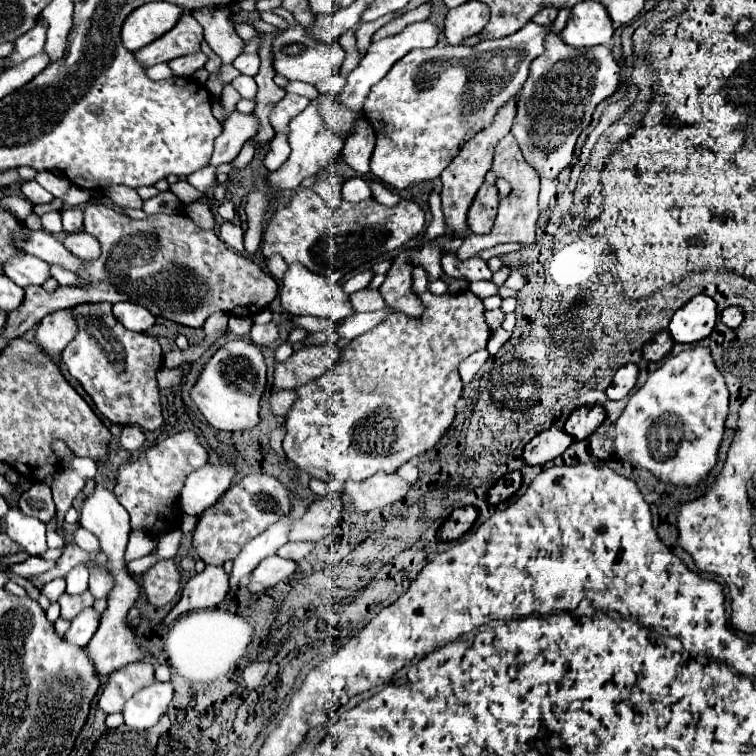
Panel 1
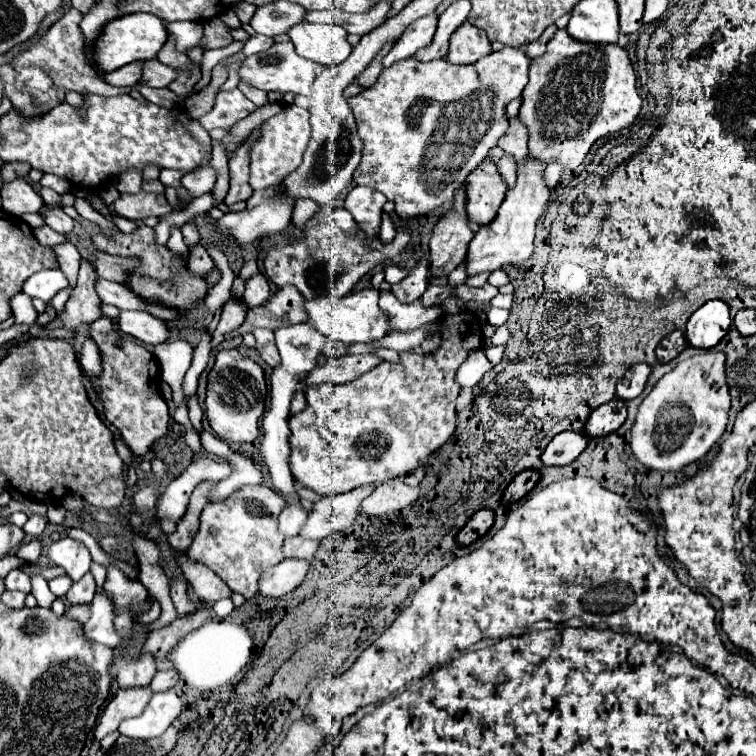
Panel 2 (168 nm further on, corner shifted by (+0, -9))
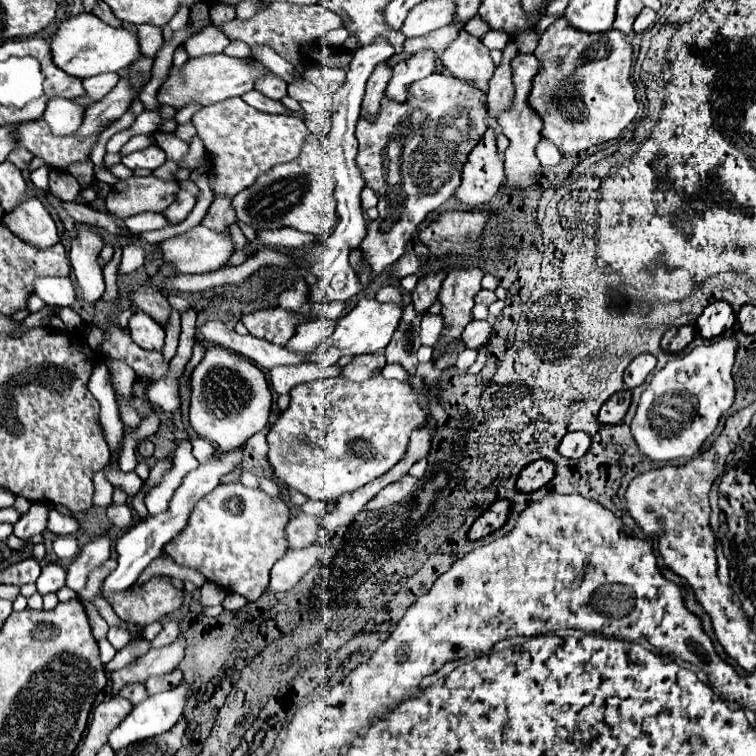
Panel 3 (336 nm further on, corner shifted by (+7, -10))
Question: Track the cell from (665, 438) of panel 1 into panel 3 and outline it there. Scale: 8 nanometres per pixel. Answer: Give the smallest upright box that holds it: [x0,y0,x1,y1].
[631,338,737,462]

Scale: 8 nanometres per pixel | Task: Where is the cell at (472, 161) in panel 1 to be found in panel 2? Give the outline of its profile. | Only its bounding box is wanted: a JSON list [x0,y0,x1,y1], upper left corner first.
[430,187,472,277]

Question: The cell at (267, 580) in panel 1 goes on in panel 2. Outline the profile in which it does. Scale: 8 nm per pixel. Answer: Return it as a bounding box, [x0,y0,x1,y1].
[260,559,310,597]

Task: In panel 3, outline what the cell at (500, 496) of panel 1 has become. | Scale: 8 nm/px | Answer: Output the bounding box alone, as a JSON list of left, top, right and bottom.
[517,460,555,492]

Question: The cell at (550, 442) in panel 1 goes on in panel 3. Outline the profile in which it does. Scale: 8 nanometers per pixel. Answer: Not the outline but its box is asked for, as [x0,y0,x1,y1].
[557,432,591,458]

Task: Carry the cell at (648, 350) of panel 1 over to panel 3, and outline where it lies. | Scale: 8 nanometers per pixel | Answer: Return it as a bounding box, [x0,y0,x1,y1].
[661,326,695,354]

